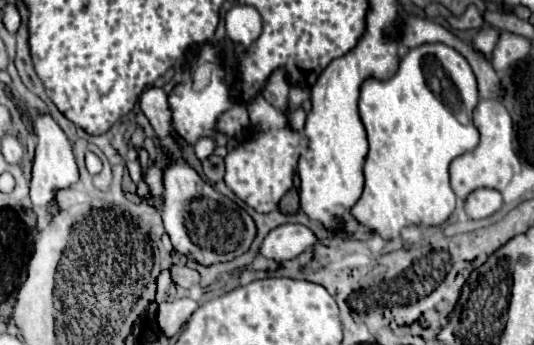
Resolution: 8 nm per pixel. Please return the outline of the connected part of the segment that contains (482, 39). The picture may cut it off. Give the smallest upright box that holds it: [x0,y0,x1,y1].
[472,28,498,58]

